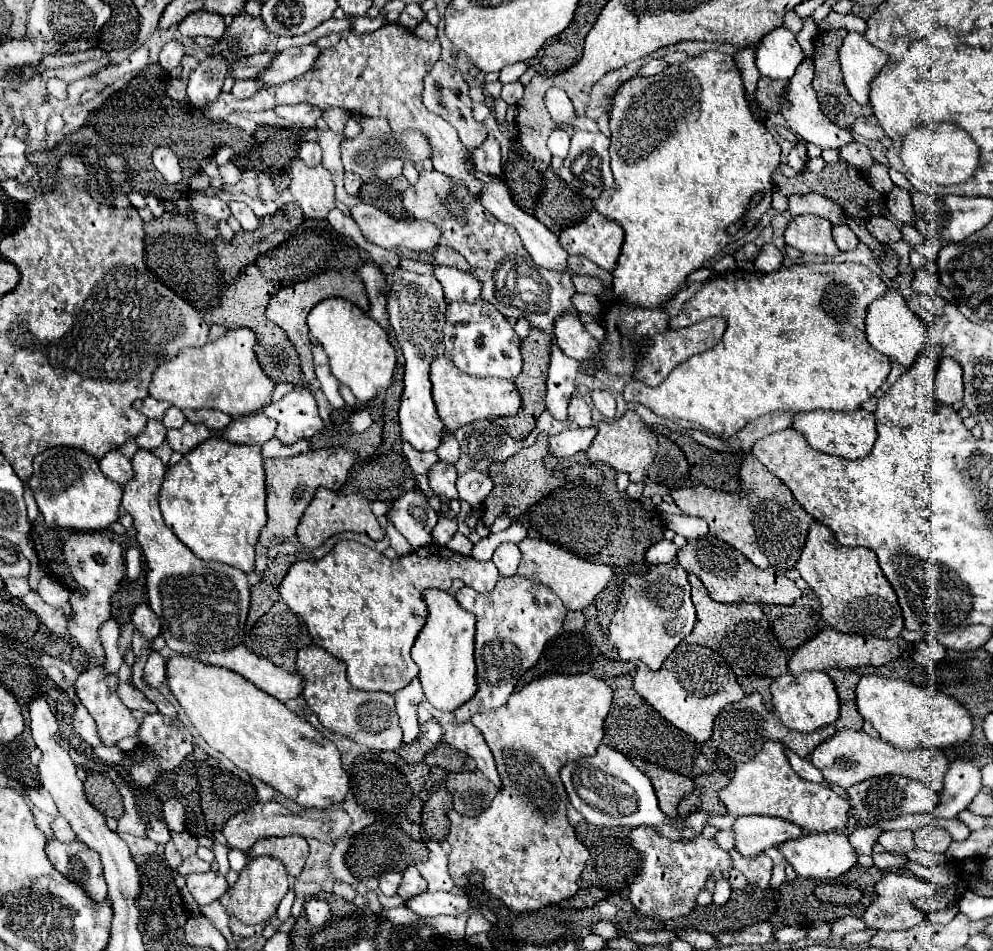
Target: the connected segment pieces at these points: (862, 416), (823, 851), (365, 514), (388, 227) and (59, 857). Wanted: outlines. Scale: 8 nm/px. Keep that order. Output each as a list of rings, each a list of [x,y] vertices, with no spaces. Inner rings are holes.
[[[823,410],[801,412],[801,414],[795,414],[795,422],[791,424],[791,428],[801,432],[805,436],[805,440],[811,444],[811,448],[815,448],[817,452],[835,454],[835,456],[843,456],[849,460],[867,456],[873,448],[873,442],[877,440],[875,418],[871,412],[865,412],[865,410],[855,410],[855,412],[823,412]]]
[[[841,830],[825,834],[809,834],[797,840],[789,840],[783,846],[779,846],[779,852],[789,862],[789,866],[793,866],[797,876],[813,880],[831,880],[835,876],[841,876],[857,862],[857,854]]]
[[[319,488],[319,492],[315,492],[315,498],[311,500],[311,504],[307,506],[305,514],[303,514],[303,520],[299,522],[297,526],[297,540],[313,550],[313,548],[319,548],[329,536],[333,534],[339,534],[339,532],[361,532],[361,534],[367,534],[369,538],[373,540],[381,540],[385,536],[385,532],[381,530],[381,526],[377,524],[377,518],[375,514],[371,512],[371,502],[363,496],[357,496],[357,494],[349,494],[349,496],[343,496],[343,494],[337,494],[333,490],[327,490],[327,488]]]
[[[369,204],[351,206],[351,218],[357,222],[367,242],[387,250],[405,246],[409,250],[431,252],[439,240],[439,228],[431,222],[419,220],[395,220],[393,216],[377,210]]]
[[[49,840],[47,842],[47,854],[51,864],[67,876],[73,884],[79,884],[87,894],[91,894],[91,900],[97,900],[99,904],[107,898],[107,882],[103,880],[103,866],[99,860],[99,854],[81,840],[75,842],[59,842]]]

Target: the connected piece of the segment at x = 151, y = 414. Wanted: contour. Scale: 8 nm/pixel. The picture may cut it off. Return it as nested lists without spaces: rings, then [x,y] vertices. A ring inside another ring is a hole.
[[[145,398],[145,400],[137,400],[133,402],[133,408],[139,410],[141,414],[145,414],[147,418],[155,418],[155,420],[161,420],[165,410],[169,408],[167,402],[159,402],[155,398]]]

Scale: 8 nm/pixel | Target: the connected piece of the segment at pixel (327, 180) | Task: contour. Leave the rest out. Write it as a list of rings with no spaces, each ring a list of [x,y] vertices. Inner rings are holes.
[[[301,158],[289,164],[287,176],[291,178],[289,190],[309,218],[323,220],[335,208],[333,174],[323,166],[307,166]]]

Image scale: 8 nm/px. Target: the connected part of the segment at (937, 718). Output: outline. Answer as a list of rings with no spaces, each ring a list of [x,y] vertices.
[[[863,676],[857,684],[857,710],[873,724],[889,744],[911,752],[917,748],[947,748],[959,742],[967,742],[973,734],[973,718],[967,708],[957,700],[945,696],[943,692],[933,692],[915,686],[905,680],[883,678],[883,676]]]

